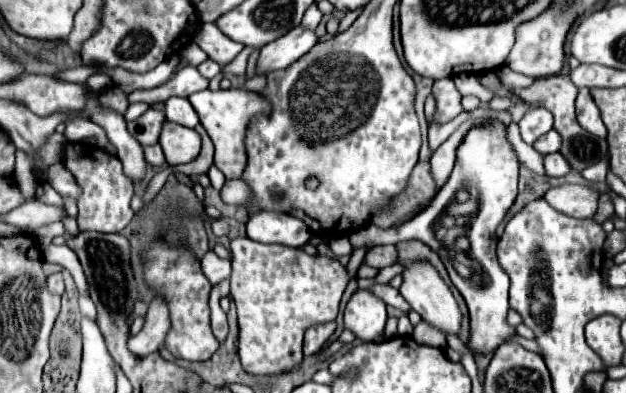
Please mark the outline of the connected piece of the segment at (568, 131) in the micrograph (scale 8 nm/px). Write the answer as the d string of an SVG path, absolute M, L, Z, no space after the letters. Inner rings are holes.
M553 75L553 77L545 77L545 79L537 79L531 87L527 89L515 89L515 93L519 93L523 97L523 101L537 101L541 103L545 109L549 109L555 117L555 129L561 135L561 139L565 141L565 149L561 149L561 155L565 155L565 159L569 161L569 165L575 171L583 171L585 167L593 165L595 161L599 161L601 157L605 157L607 151L607 141L599 139L595 135L589 135L575 119L575 97L577 97L577 87L573 85L573 81L567 75Z

